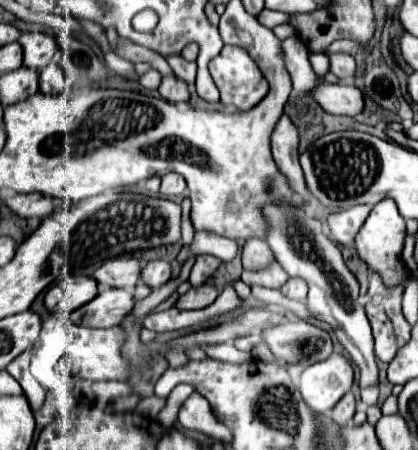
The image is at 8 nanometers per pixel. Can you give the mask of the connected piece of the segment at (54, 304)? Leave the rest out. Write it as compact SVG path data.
M71 274L45 294L45 306L49 312L71 314L79 306L91 302L97 292L99 288L95 278L85 274Z

